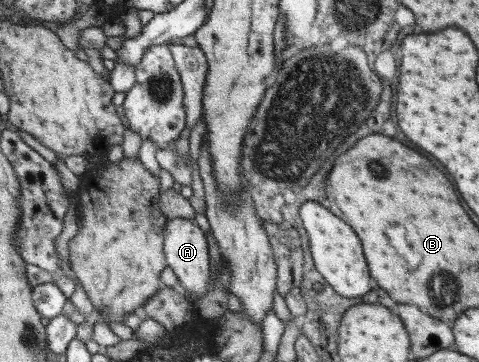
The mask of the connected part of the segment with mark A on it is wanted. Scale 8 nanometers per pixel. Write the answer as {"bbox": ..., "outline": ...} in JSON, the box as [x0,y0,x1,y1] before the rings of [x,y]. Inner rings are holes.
{"bbox":[165,218,211,301],"outline":[[[176,218],[168,221],[165,227],[165,254],[167,265],[172,267],[179,277],[180,288],[186,289],[186,296],[190,300],[190,294],[195,295],[197,301],[210,291],[211,267],[210,267],[210,247],[206,241],[206,233],[200,230],[194,220],[186,218]]]}

